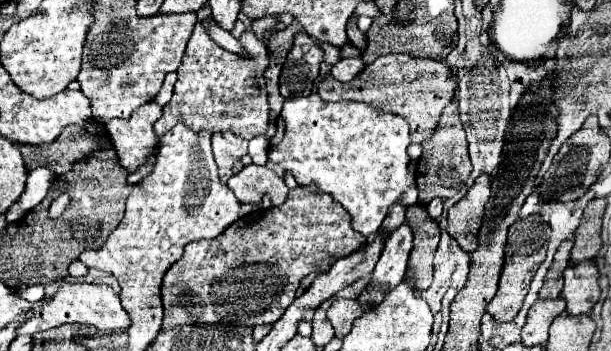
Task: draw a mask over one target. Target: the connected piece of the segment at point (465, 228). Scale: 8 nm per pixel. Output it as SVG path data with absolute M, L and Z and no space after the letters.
M480 175L468 193L448 211L448 233L468 253L478 247L478 229L482 225L484 207L490 199L490 175Z

